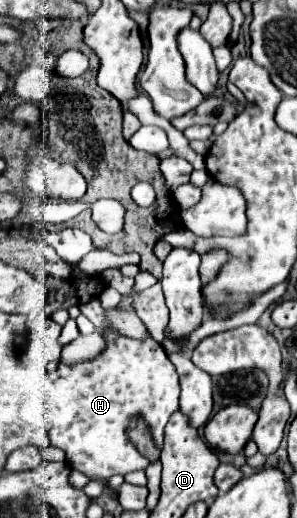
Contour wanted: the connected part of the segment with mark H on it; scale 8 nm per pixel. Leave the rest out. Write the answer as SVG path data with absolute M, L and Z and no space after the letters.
M122 336L116 344L108 344L106 354L98 358L98 362L88 362L86 366L58 366L54 374L48 376L46 382L46 400L44 400L44 418L48 420L48 432L52 438L52 446L66 452L66 464L74 470L80 470L90 480L108 480L114 474L128 474L134 470L146 470L150 464L148 458L142 458L132 442L126 438L126 428L134 428L136 416L142 416L152 432L154 442L162 448L164 426L170 416L178 410L180 398L180 382L174 364L168 360L164 348L150 338L150 342L138 342L134 338Z

